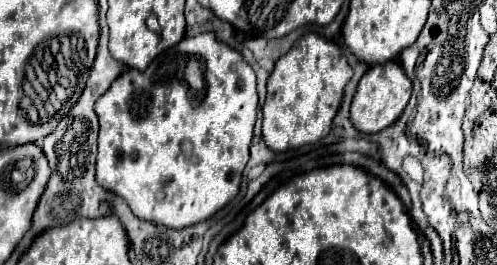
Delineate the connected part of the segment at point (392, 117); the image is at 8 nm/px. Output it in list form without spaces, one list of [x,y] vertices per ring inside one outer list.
[[[398,62],[370,66],[370,70],[362,76],[358,90],[354,94],[352,108],[350,108],[350,120],[356,126],[356,130],[360,130],[364,134],[380,132],[400,118],[402,110],[406,108],[406,104],[410,100],[410,94],[412,94],[412,82]]]

